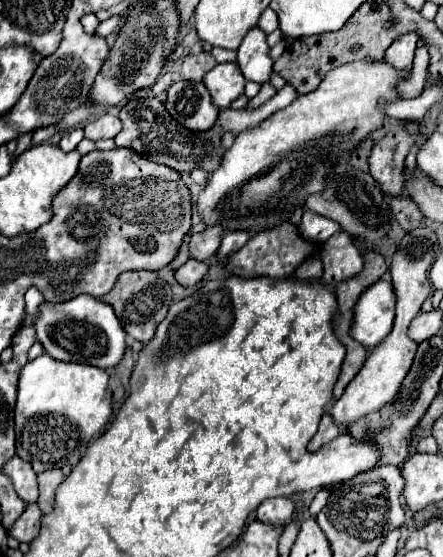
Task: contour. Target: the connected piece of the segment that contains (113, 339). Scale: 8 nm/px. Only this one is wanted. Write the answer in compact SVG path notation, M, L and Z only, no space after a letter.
M80 294L60 304L42 302L40 312L34 320L34 328L36 328L36 338L42 344L44 352L54 360L62 362L78 362L110 370L122 360L126 350L126 334L112 306L88 294Z

